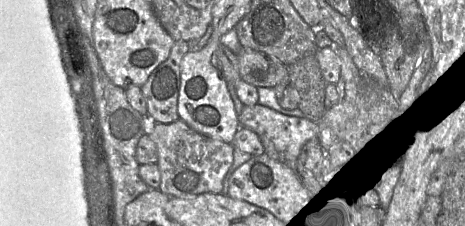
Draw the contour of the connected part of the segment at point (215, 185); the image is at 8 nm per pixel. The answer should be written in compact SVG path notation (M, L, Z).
M179 119L173 123L155 123L149 135L157 147L157 165L161 173L158 190L170 197L187 198L202 193L222 193L224 178L233 164L234 146L203 135Z

